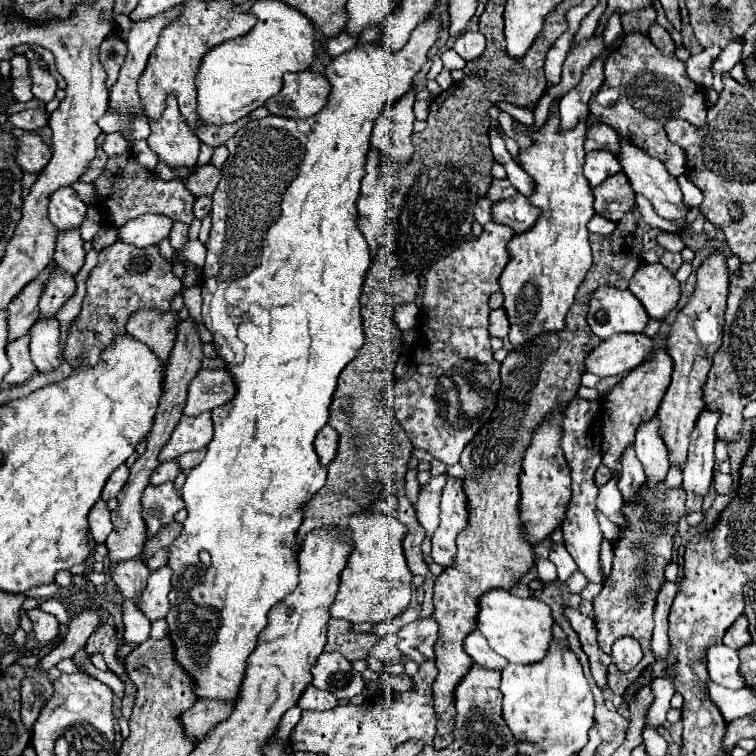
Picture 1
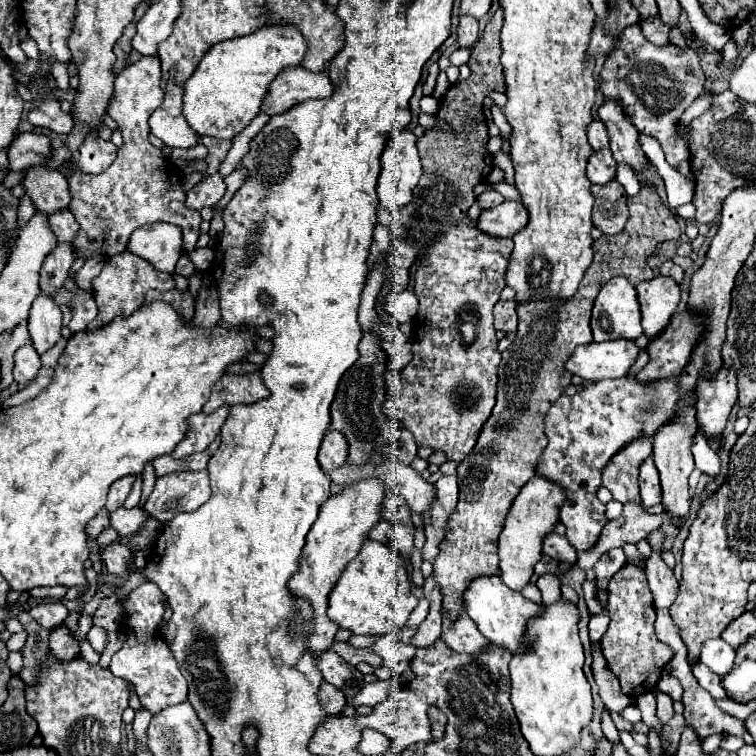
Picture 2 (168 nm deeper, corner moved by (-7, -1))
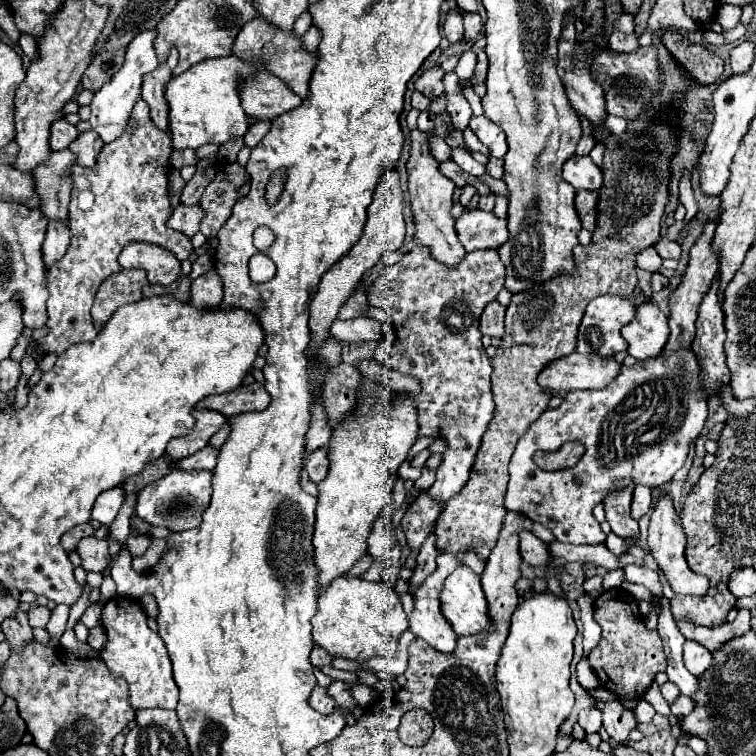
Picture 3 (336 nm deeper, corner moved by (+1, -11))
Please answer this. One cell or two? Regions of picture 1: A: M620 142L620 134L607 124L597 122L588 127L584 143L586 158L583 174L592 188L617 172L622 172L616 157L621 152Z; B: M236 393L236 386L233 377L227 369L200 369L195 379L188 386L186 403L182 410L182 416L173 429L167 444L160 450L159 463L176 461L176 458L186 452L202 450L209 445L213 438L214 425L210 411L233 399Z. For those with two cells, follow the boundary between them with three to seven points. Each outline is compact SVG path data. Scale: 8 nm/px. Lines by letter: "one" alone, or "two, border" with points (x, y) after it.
A: two, border (586, 153), (595, 149), (607, 149), (615, 155)
B: two, border (209, 412), (203, 411), (193, 416), (182, 415)

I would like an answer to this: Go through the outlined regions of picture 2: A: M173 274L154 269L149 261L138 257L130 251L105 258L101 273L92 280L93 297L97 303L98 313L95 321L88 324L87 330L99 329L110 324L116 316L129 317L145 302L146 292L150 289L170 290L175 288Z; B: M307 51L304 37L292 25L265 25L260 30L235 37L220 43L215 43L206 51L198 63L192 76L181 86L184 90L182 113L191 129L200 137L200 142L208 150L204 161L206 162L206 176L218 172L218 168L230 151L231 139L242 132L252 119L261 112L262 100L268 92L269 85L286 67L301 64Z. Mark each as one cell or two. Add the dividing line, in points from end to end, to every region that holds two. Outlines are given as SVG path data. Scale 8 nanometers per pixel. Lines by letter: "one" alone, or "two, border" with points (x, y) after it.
A: one
B: two, border (200, 137), (206, 135), (215, 138), (225, 138), (229, 141)

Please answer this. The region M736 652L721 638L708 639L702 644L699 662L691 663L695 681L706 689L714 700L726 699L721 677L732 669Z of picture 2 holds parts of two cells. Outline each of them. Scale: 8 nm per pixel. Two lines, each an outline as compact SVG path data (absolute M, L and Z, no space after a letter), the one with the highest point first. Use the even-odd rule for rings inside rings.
M721 638L708 639L702 644L699 662L707 665L712 672L723 677L732 669L736 652Z
M695 662L691 663L690 667L695 681L698 681L698 685L706 689L714 700L725 700L728 697L722 686L721 677L707 668L707 665L702 664L702 662Z

